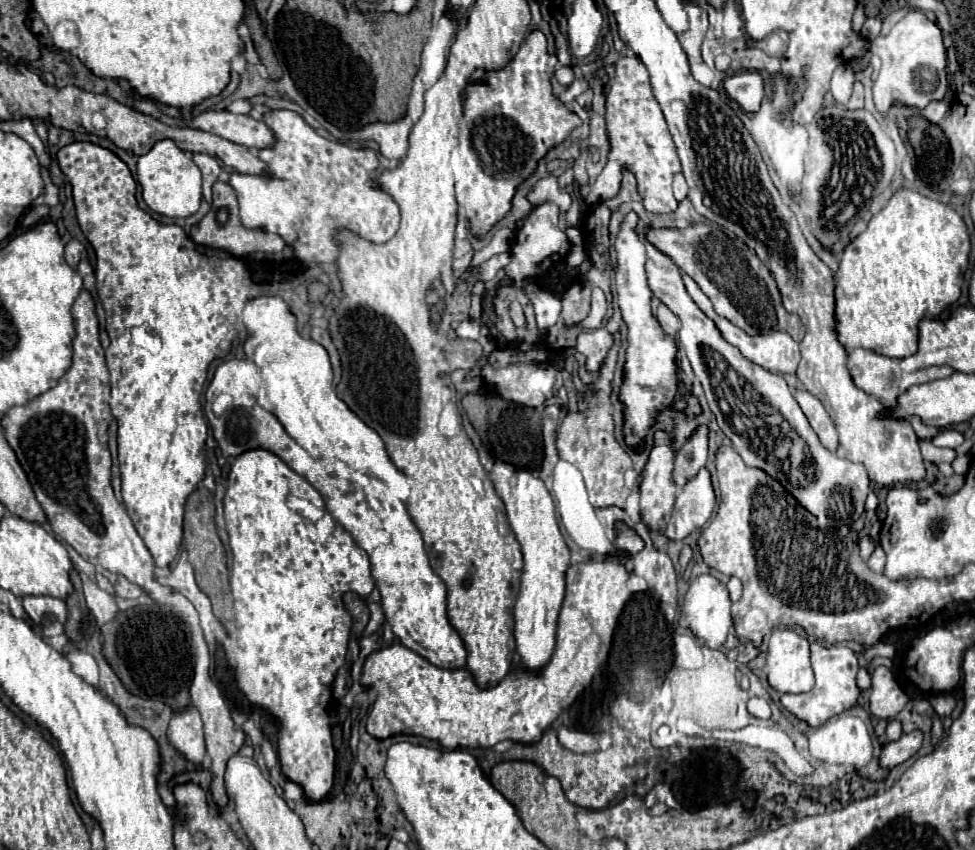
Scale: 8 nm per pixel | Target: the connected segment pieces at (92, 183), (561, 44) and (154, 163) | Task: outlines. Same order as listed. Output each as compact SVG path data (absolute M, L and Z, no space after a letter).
M71 143L67 147L63 147L57 155L59 159L59 165L61 165L61 171L69 177L71 185L73 185L73 199L75 199L75 209L77 209L77 219L81 219L81 231L85 233L85 237L89 239L89 243L93 245L96 254L96 287L97 293L99 293L99 299L105 307L105 315L107 315L107 333L111 337L111 345L107 347L107 367L109 367L110 373L110 386L111 397L109 406L114 419L117 421L117 449L118 449L118 461L121 477L121 493L123 493L123 503L127 507L127 513L137 529L137 533L141 535L141 539L145 541L149 553L153 555L153 561L157 567L169 567L177 553L179 553L179 547L181 547L181 541L183 541L183 507L185 507L185 501L187 497L197 489L197 485L203 481L205 477L205 455L202 451L205 449L205 443L207 439L207 423L201 411L201 394L203 392L203 385L205 385L205 379L207 379L207 371L209 371L209 365L215 361L215 359L221 359L225 357L229 351L231 351L231 343L237 335L237 327L235 327L235 311L229 303L231 297L235 297L239 293L239 287L241 287L241 275L245 275L245 267L239 259L231 257L229 253L225 251L207 251L203 253L205 249L197 243L193 243L187 233L173 225L159 225L149 213L141 211L137 207L137 199L135 199L135 191L137 191L137 183L135 179L131 177L131 171L127 169L127 165L117 157L113 155L109 149L103 149L99 145L93 145L93 143Z
M553 29L553 35L555 35L555 47L557 47L557 59L559 59L559 63L561 65L571 65L571 53L569 53L569 49L567 49L567 41L565 41L565 37L557 31L557 29Z
M163 139L163 141L155 143L155 147L147 155L139 157L139 161L137 161L137 183L141 185L141 195L143 195L143 201L147 203L147 207L151 211L159 213L159 215L165 215L165 217L189 217L189 215L195 215L199 205L201 205L201 171L193 163L191 155L181 151L169 139Z

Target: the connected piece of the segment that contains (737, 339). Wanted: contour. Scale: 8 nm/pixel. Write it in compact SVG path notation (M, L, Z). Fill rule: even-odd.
M681 273L681 277L683 277L683 283L685 283L685 287L687 287L687 293L689 293L691 299L697 303L697 307L699 307L699 309L701 309L701 311L703 311L703 313L717 325L721 337L723 337L727 343L735 345L735 347L743 353L745 359L749 359L749 361L761 365L763 369L767 369L767 371L771 371L771 373L795 373L801 355L799 344L791 339L789 333L785 333L785 331L773 331L773 333L769 333L769 335L753 335L753 337L747 335L743 329L739 329L737 325L733 325L733 323L727 321L725 317L719 317L719 315L713 311L713 305L711 305L711 301L707 299L707 295L699 289L699 285L697 285L689 275Z

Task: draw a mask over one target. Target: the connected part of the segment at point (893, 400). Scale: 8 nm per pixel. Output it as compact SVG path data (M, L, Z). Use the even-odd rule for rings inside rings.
M855 349L855 351L851 351L847 365L849 365L849 371L851 371L851 377L853 377L855 385L859 389L863 389L865 393L875 395L877 399L881 399L889 407L897 405L897 397L901 393L905 393L911 385L921 385L921 383L929 383L929 381L935 381L935 379L943 379L943 377L949 377L953 373L953 369L947 367L947 365L925 367L925 369L919 369L915 373L905 373L905 371L899 369L899 359L891 359L891 357L879 355L879 353L869 351L869 349Z

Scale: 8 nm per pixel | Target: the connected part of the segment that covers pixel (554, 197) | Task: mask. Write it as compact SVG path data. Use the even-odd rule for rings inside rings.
M545 177L545 179L539 179L533 189L527 193L527 199L531 205L541 205L541 203L547 203L547 201L553 201L561 207L561 211L567 211L569 205L571 205L571 197L559 189L557 185L557 177Z

